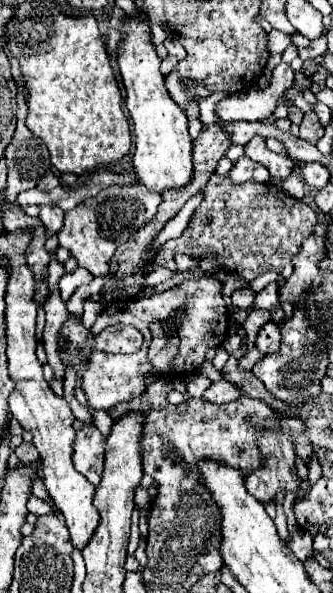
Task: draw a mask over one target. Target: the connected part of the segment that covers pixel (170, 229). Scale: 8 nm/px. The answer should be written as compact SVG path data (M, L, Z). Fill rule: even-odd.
M200 192L196 196L190 198L177 215L171 219L159 232L159 234L153 240L153 250L147 255L150 257L153 263L155 253L167 240L175 239L181 236L183 230L187 227L187 224L193 215L193 212L199 207L199 204L203 201L203 193Z

